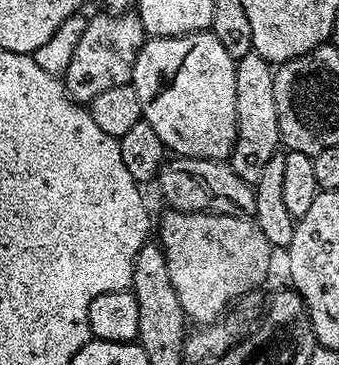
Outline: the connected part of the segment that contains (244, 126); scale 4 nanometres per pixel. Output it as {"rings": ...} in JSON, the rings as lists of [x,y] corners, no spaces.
{"rings":[[[257,53],[246,54],[235,63],[237,76],[237,116],[239,117],[239,135],[235,148],[231,152],[229,164],[249,183],[256,183],[271,158],[276,157],[280,149],[279,117],[277,116],[277,100],[273,92],[275,76],[272,63],[267,62]]]}

